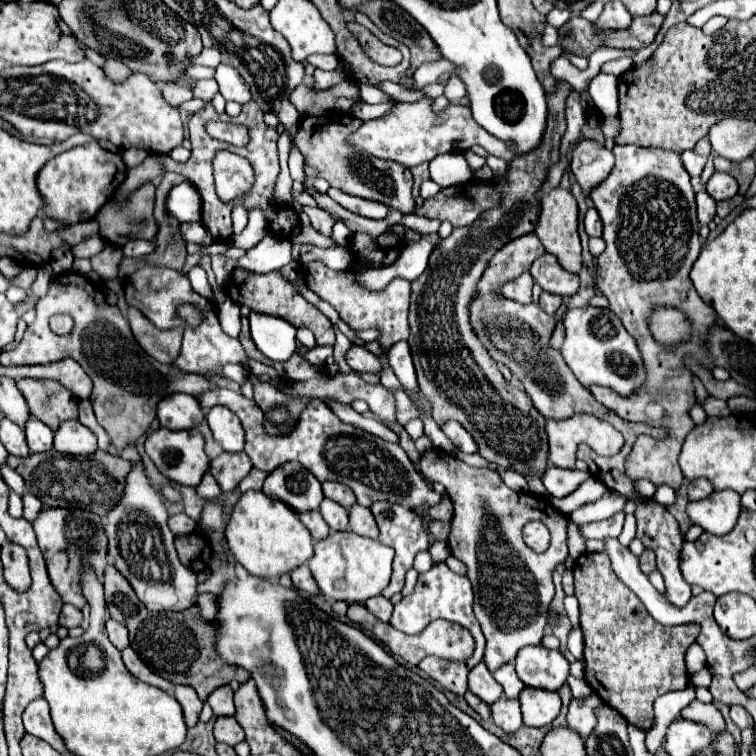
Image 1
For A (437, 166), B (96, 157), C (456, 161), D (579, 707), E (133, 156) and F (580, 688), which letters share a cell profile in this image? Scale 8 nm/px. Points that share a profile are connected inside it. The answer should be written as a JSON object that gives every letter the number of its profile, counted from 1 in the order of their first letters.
{"A":1,"B":2,"C":1,"D":3,"E":4,"F":5}

